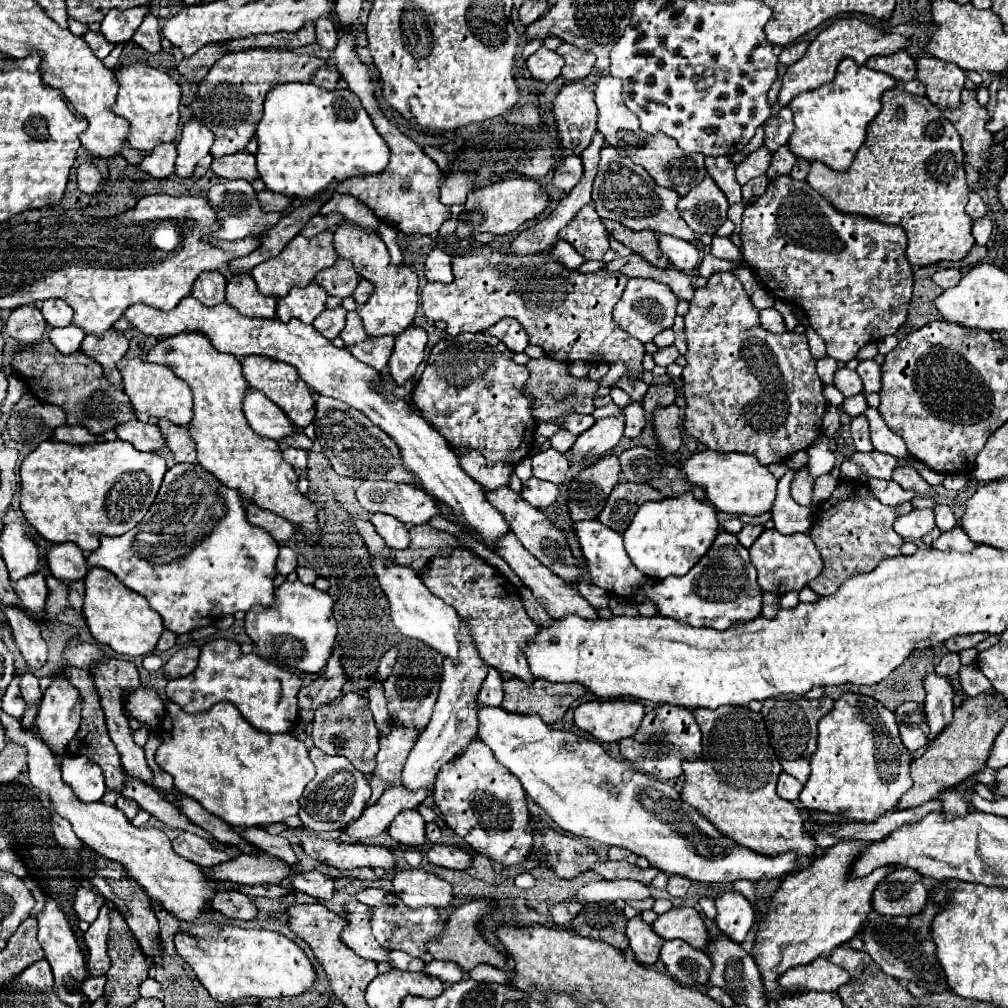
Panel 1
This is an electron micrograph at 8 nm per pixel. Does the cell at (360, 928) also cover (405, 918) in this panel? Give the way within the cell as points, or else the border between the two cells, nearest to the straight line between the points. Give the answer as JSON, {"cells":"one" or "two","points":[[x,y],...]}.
{"cells":"two","points":[[372,907],[369,916],[373,936],[384,949],[390,951]]}

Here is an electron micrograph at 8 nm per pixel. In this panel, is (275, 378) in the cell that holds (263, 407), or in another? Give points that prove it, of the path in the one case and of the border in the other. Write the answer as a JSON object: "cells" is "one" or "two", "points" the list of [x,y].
{"cells":"two","points":[[250,388],[265,393],[266,397],[273,401],[280,409],[283,409],[284,413],[290,418],[290,421],[302,431]]}

